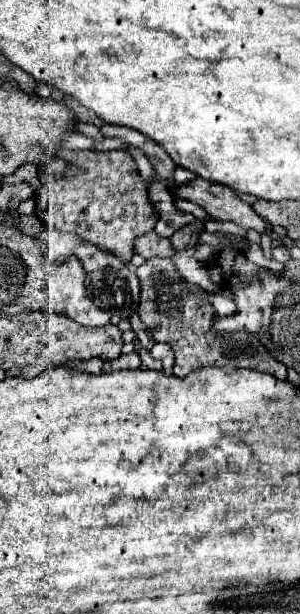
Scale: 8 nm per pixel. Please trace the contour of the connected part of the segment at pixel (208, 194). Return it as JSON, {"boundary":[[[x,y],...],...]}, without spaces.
{"boundary":[[[195,179],[189,185],[181,185],[173,189],[173,193],[201,205],[217,221],[233,221],[243,229],[255,229],[261,235],[263,233],[273,235],[273,231],[269,231],[269,227],[253,211],[253,207],[241,201],[237,193],[225,185],[211,183],[205,179]]]}

